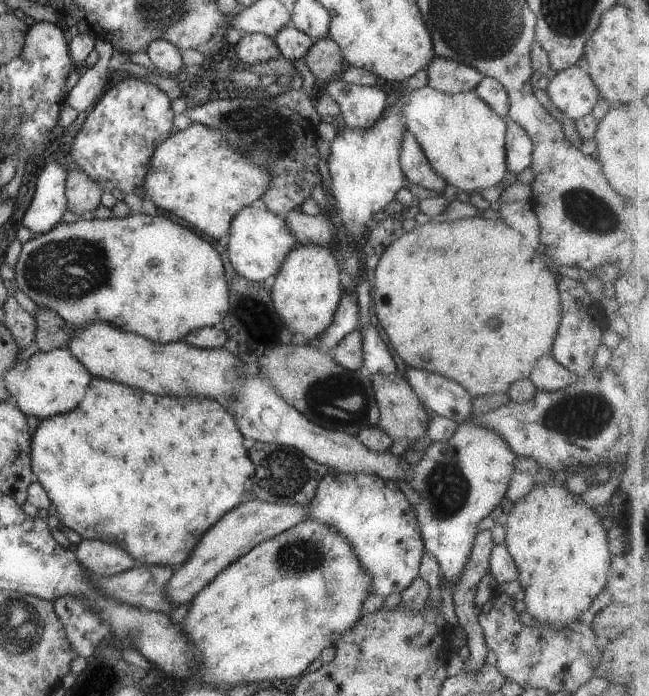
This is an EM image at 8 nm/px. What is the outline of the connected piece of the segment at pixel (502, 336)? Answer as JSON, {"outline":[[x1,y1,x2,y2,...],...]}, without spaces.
{"outline":[[480,215,455,221,417,224,413,230,405,231,386,248,378,261,374,276,376,276,372,300,374,314,379,318,380,326,388,336,388,342,392,344,392,348,398,352,398,356,404,360,406,366,424,369,452,379,461,384,471,397,506,393,513,382,528,379,536,361,550,354,562,320,557,279,546,265,546,255,540,249,532,247,521,232,508,226,502,219,492,220]]}

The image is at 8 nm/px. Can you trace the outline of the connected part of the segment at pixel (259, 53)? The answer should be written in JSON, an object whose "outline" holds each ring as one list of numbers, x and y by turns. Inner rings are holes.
{"outline":[[246,33,235,49,239,61,251,65,266,62,281,55,275,40,260,33]]}

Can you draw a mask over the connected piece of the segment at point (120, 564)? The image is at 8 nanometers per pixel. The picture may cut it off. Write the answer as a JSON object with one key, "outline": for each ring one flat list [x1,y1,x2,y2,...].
{"outline":[[82,539,73,549,84,568,103,577,126,572,138,565,122,547,101,540]]}

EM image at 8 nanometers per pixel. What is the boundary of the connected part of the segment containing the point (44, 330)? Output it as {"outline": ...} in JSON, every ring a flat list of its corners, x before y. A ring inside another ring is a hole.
{"outline":[[38,307,38,312,33,315,37,322,37,329,35,332,35,341,40,352,50,352,54,349,66,349,67,343,70,342,71,335,75,328,68,324,61,316,58,316,52,309,44,309]]}

